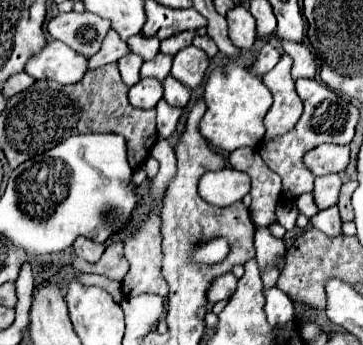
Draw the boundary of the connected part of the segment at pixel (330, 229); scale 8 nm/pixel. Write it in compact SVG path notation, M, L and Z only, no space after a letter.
M327 207L327 209L319 211L319 213L311 219L311 225L313 225L313 227L317 227L319 231L323 231L327 237L341 235L339 209L337 209L337 207Z

